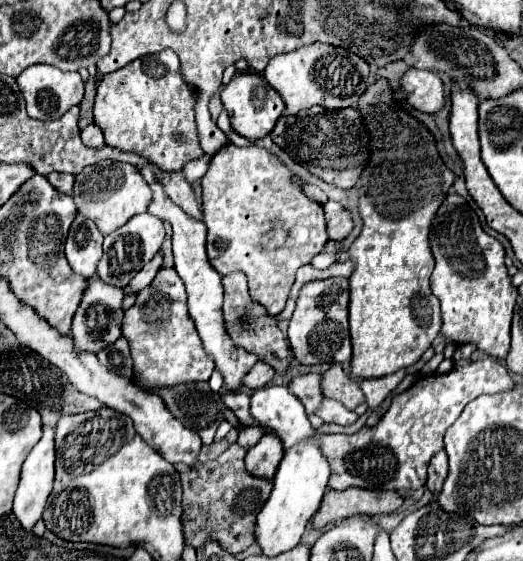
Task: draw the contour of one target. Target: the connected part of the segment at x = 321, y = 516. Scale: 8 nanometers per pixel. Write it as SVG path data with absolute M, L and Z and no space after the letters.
M329 489L319 511L313 517L313 527L323 529L329 523L345 521L353 515L385 515L401 507L403 499L397 491L365 491L365 489Z

